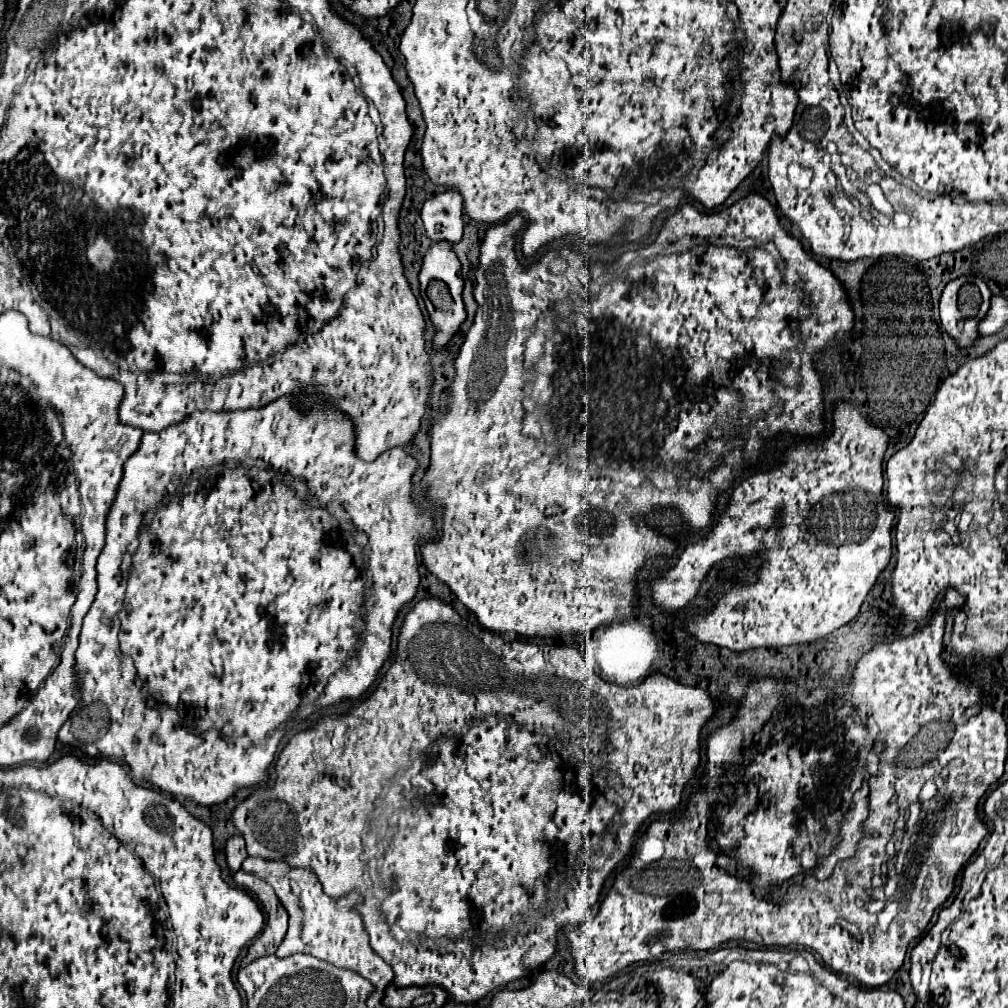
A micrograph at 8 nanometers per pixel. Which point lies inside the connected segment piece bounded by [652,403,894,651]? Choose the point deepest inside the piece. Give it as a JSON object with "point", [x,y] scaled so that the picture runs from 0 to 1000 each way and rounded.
{"point":[826,536]}

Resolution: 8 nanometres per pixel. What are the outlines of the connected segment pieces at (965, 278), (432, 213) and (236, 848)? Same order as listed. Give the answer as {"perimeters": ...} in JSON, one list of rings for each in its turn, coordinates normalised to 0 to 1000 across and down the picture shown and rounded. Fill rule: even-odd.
{"perimeters":[[[[967,271],[954,273],[946,279],[942,279],[933,295],[933,318],[935,324],[940,332],[944,332],[950,340],[950,344],[960,344],[970,336],[970,320],[978,313],[982,305],[982,297],[984,290],[982,289],[976,278]],[[957,281],[966,281],[971,285],[974,294],[974,301],[971,306],[971,311],[968,314],[954,314],[952,307],[950,307],[949,297],[952,285]]],[[[438,189],[423,197],[419,205],[419,219],[423,233],[429,239],[452,241],[458,235],[458,203],[454,189]]],[[[232,828],[228,834],[226,834],[226,840],[224,840],[224,854],[226,854],[226,860],[230,866],[238,864],[238,858],[240,854],[246,850],[246,844],[244,844],[244,838],[242,838],[242,832],[238,828]]]]}

